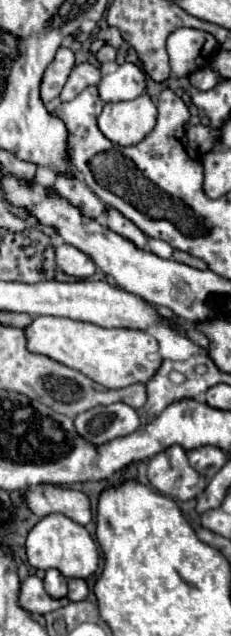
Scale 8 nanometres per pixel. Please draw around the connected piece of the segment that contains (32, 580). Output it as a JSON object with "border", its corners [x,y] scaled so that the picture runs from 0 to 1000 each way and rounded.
{"border":[[[126,904],[100,917],[91,917],[91,926],[82,926],[82,954],[117,964],[221,964],[273,951],[290,951],[299,945],[273,942],[273,945],[238,945],[221,942],[195,926],[186,926],[186,914],[152,904]]]}

